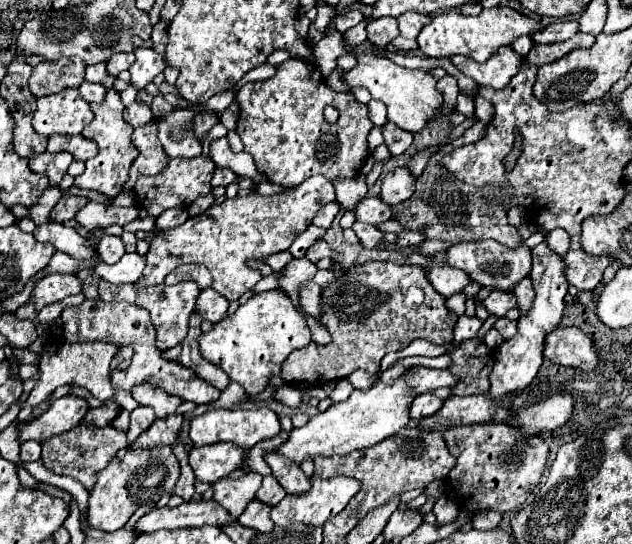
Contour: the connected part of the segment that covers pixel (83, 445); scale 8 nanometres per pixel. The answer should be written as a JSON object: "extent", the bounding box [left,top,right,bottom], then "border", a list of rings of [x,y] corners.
{"extent":[42,425,128,491],"border":[[[78,425],[62,434],[64,435],[57,435],[52,439],[42,441],[42,461],[44,461],[46,469],[60,473],[60,475],[70,475],[76,481],[80,481],[86,487],[86,491],[90,491],[94,487],[96,473],[102,471],[112,461],[112,457],[116,457],[116,453],[128,445],[126,433],[122,433],[110,425],[104,429]]]}

